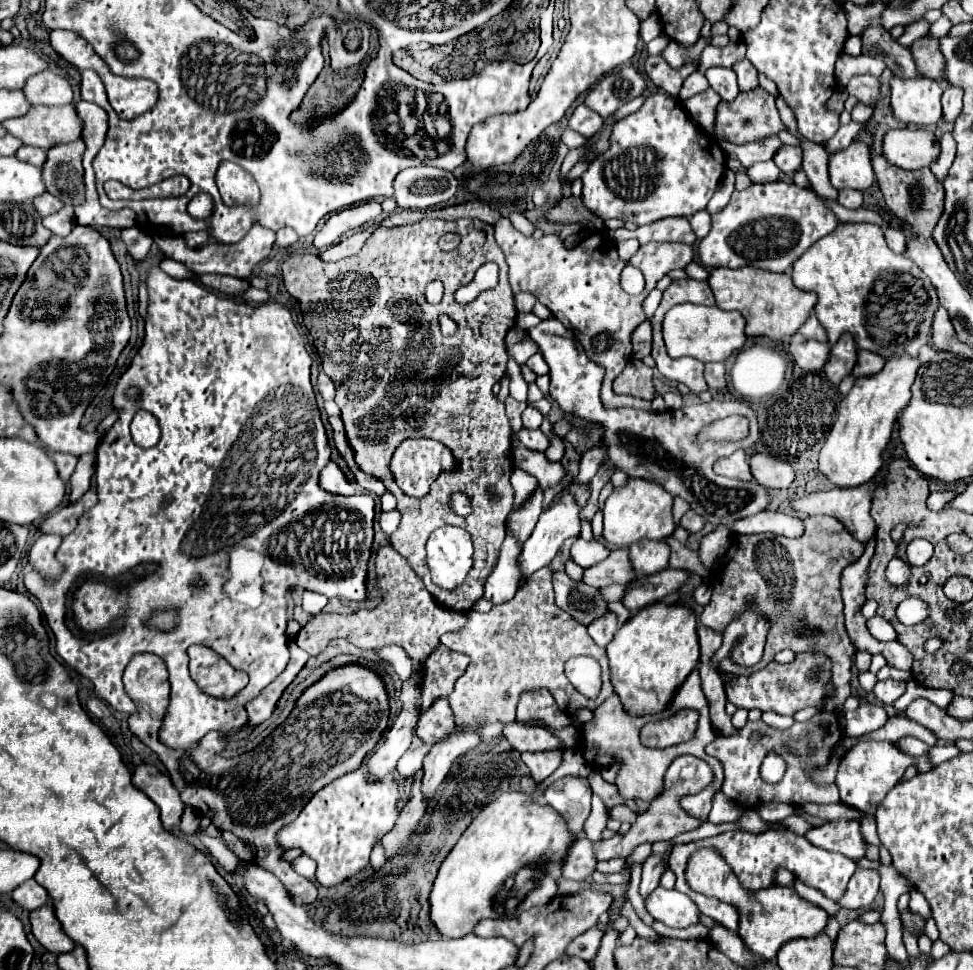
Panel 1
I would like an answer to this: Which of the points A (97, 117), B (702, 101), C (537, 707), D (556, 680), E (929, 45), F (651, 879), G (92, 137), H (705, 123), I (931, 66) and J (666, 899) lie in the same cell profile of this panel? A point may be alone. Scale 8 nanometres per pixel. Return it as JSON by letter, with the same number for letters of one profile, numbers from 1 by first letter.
{"A":1,"B":2,"C":3,"D":4,"E":5,"F":6,"G":1,"H":2,"I":5,"J":7}

